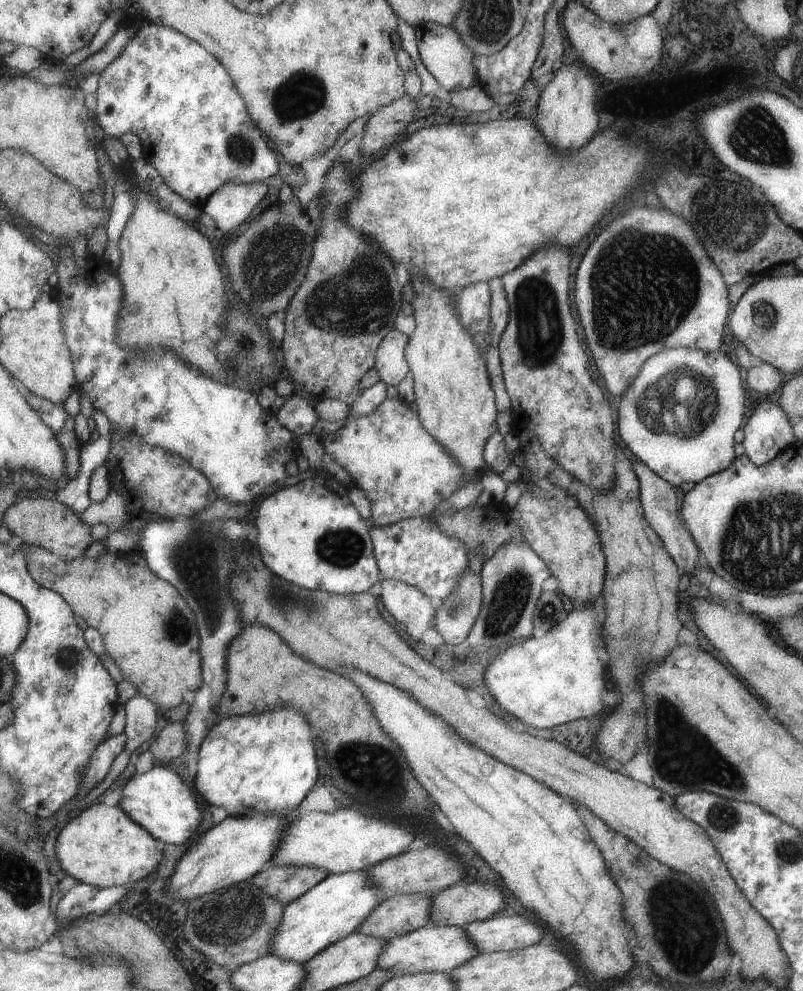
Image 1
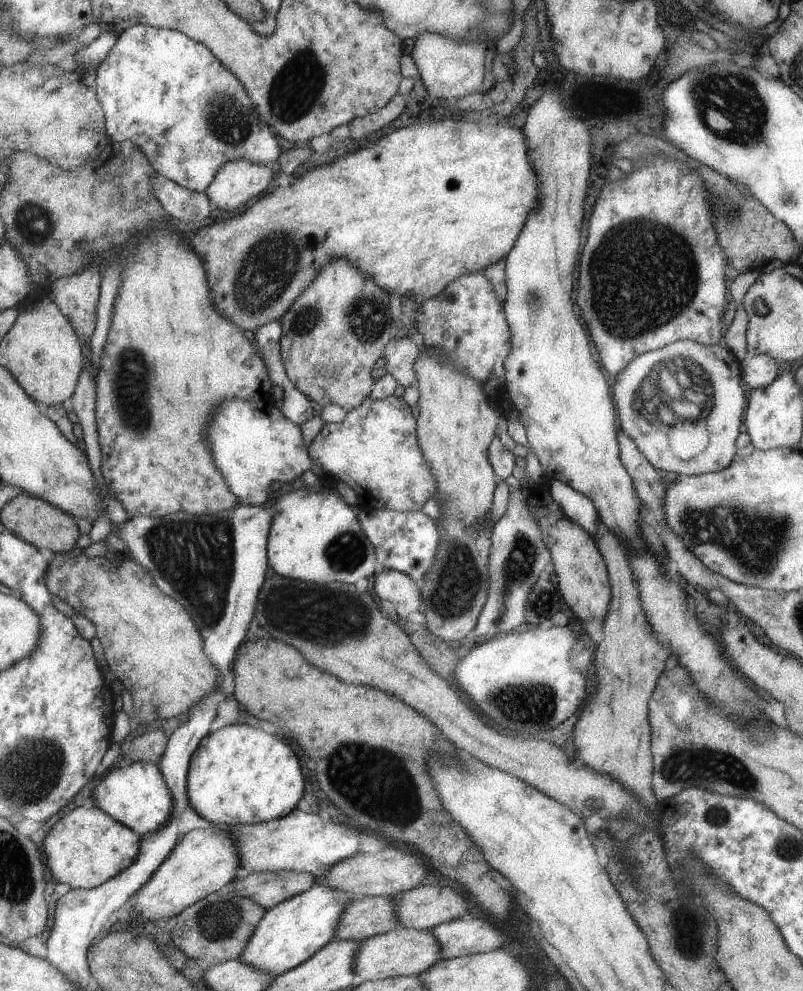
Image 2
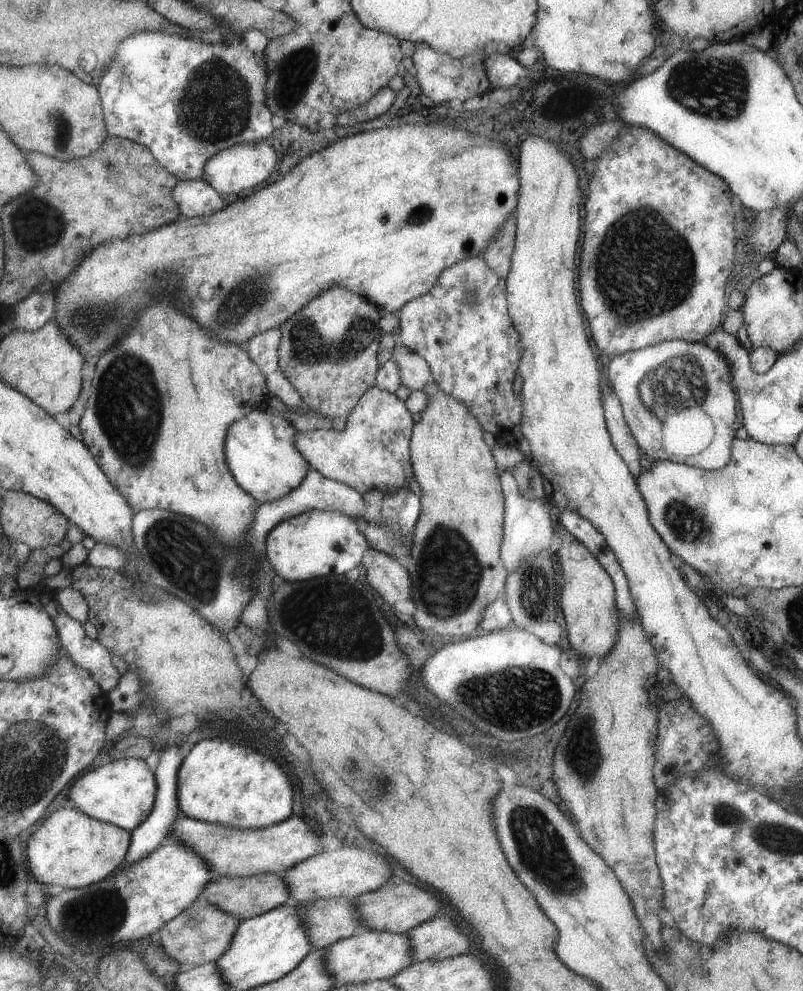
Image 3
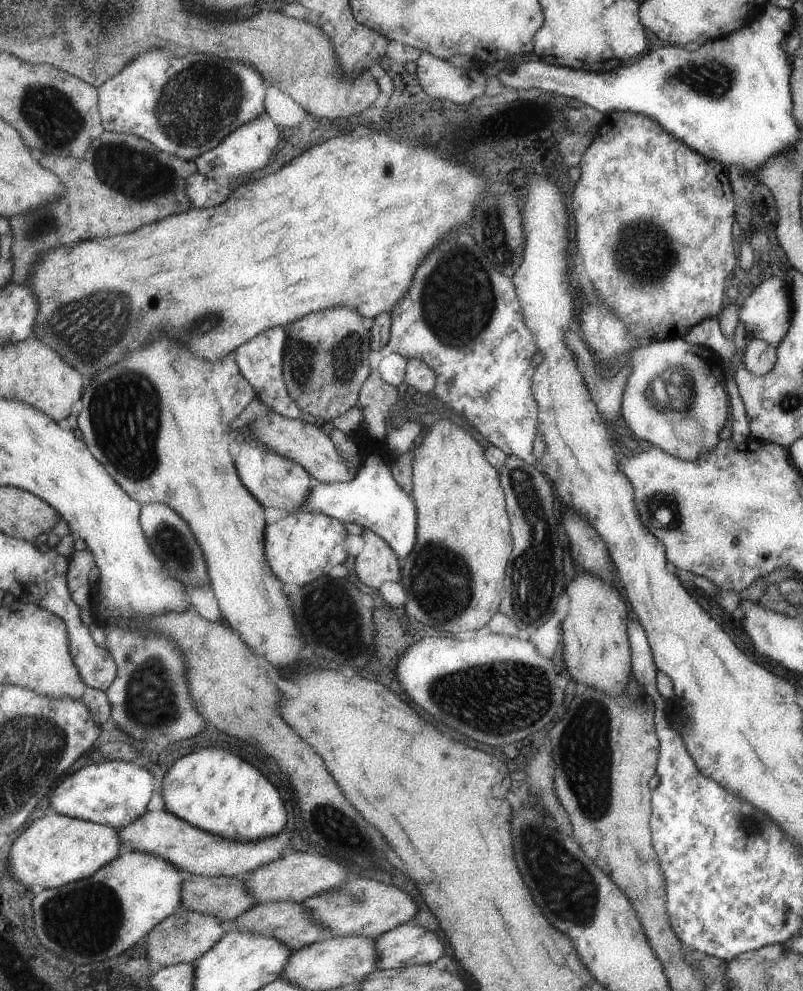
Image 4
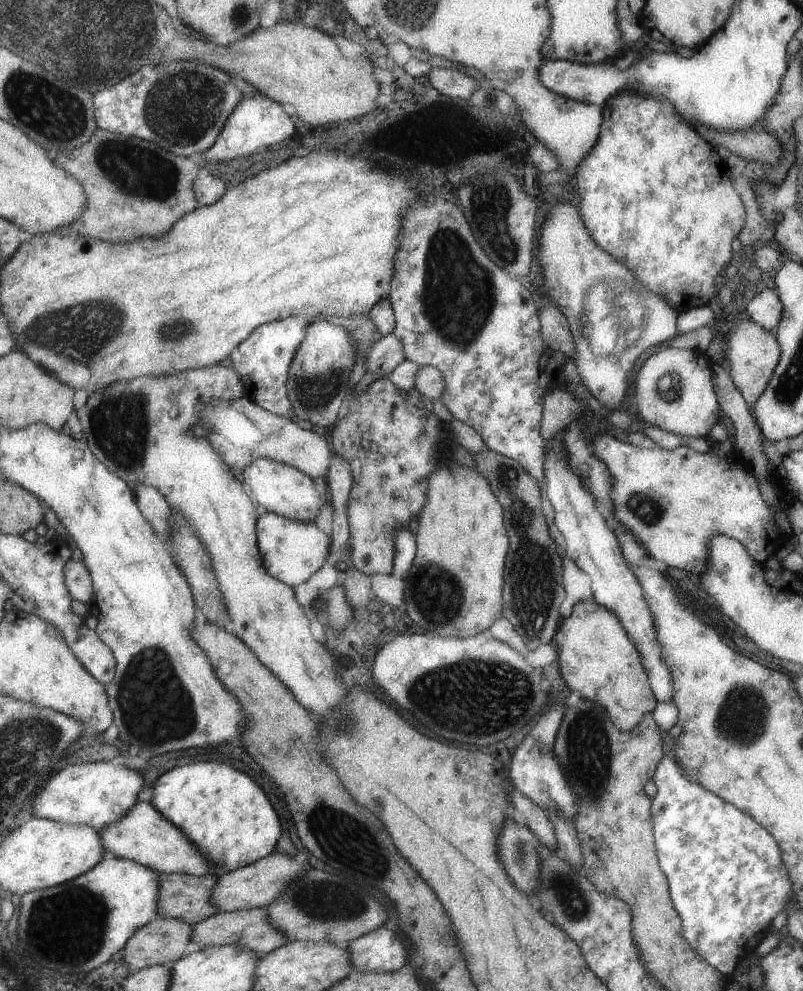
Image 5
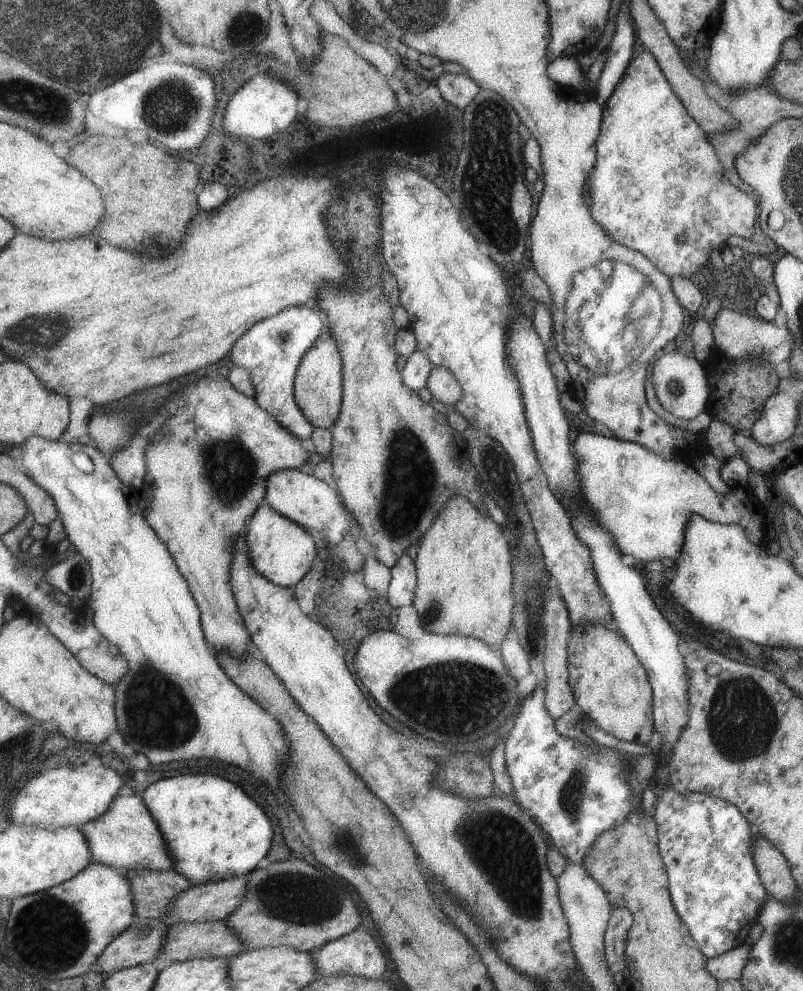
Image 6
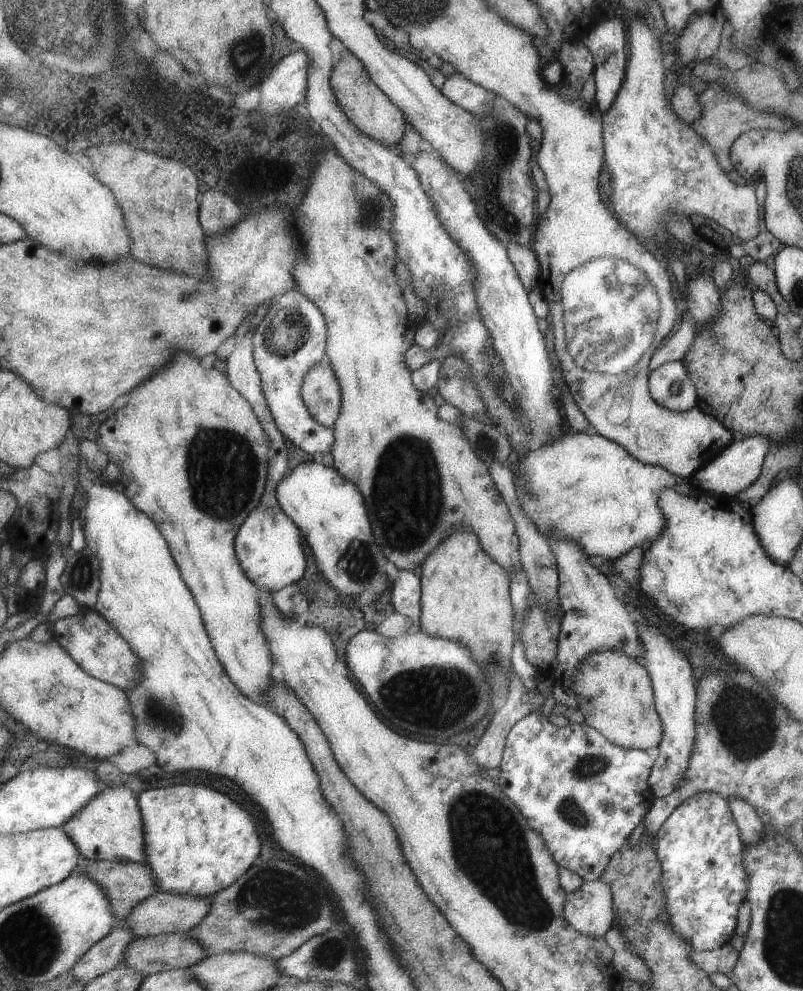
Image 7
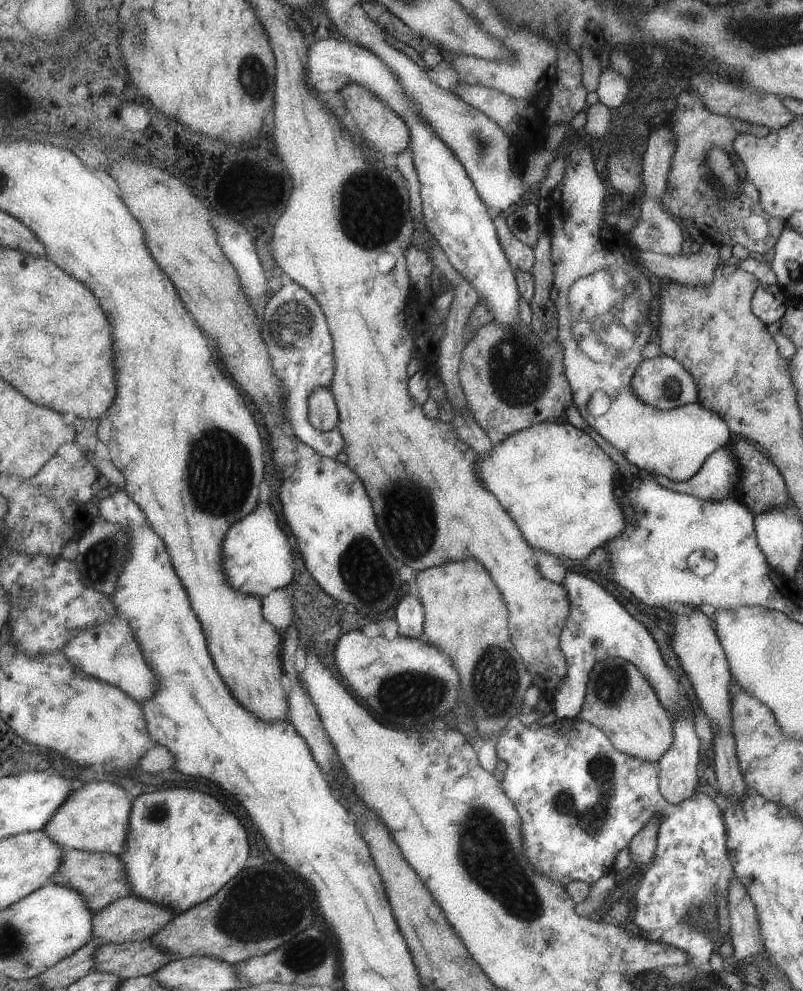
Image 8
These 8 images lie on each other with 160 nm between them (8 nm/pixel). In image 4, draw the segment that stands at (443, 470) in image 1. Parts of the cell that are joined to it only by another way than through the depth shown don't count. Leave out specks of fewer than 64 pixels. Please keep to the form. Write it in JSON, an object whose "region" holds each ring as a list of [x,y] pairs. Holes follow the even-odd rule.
{"region":[[[273,411],[261,418],[256,418],[252,423],[252,434],[263,443],[269,450],[274,450],[283,457],[298,462],[311,473],[317,483],[351,482],[361,470],[361,464],[357,465],[356,472],[351,470],[347,462],[339,456],[331,435],[328,430],[315,427],[313,424],[304,422],[301,419],[290,419]]]}

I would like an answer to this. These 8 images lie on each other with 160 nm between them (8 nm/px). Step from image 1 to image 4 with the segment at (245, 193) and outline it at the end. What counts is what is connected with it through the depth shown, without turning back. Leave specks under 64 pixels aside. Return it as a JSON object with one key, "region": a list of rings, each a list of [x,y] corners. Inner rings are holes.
{"region":[[[269,113],[260,114],[254,121],[241,125],[235,132],[226,136],[219,146],[198,156],[195,160],[198,172],[222,182],[237,180],[237,176],[245,179],[245,174],[263,168],[271,160],[275,148],[281,142],[281,134],[283,128],[273,122]]]}

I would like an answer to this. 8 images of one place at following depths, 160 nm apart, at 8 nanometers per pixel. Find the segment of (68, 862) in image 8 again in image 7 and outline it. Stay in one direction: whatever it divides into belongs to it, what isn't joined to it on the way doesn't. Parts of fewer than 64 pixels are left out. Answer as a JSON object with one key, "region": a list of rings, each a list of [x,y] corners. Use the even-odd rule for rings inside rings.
{"region":[[[81,859],[79,868],[77,868],[78,874],[85,874],[92,877],[95,882],[101,883],[105,892],[107,892],[110,898],[111,908],[116,916],[120,925],[123,920],[130,917],[130,912],[134,911],[134,906],[149,898],[152,894],[158,893],[158,880],[154,877],[154,872],[147,866],[147,864],[141,864],[131,862],[129,860],[125,862],[117,861],[89,861]]]}

